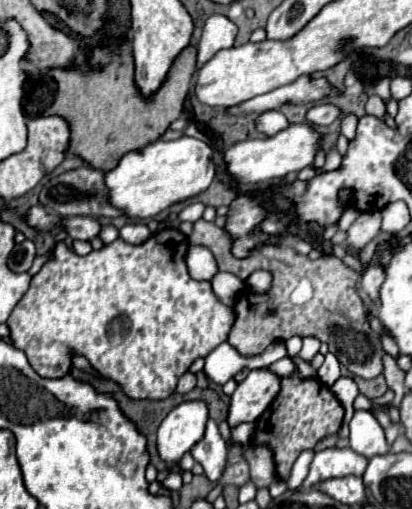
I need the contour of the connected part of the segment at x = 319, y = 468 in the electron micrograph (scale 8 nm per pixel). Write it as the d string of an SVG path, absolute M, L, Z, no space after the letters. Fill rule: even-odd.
M349 447L323 449L323 451L315 453L309 475L303 481L303 487L309 489L309 487L317 485L319 481L331 479L331 477L347 477L347 475L361 477L365 473L365 469L367 469L367 461L369 461L367 457L357 455Z

